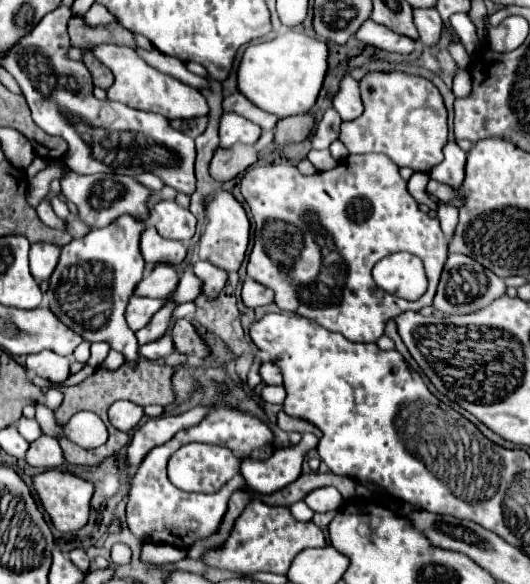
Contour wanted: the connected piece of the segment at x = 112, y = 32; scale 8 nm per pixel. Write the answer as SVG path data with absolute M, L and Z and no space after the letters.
M72 17L68 21L68 33L72 39L72 45L84 51L94 49L94 45L100 43L112 43L112 45L124 45L136 49L136 39L130 35L128 29L122 29L118 23L108 25L88 25L82 17Z

